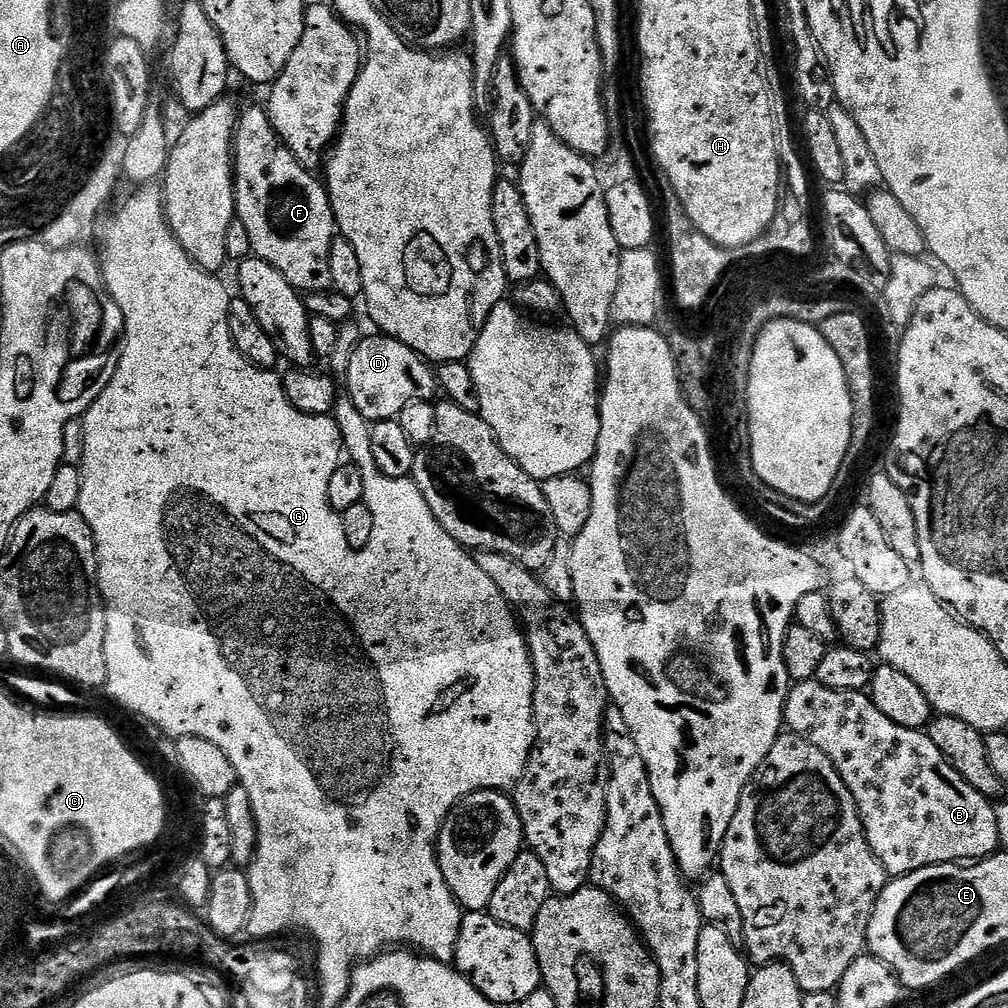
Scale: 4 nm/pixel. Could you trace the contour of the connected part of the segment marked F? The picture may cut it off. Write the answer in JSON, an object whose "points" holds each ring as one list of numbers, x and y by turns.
{"points":[[263,107,248,108,239,115,236,124,236,135,234,137,234,179,236,182,236,215,238,222,246,226,246,234,250,234,252,250,255,259,264,260,270,266,274,266,284,275,286,282,290,282,296,287,297,292,307,294,310,292,326,292,332,288,332,275,330,274,330,252,332,250,332,241,337,239,338,229,336,227,336,215,332,212,332,203,328,197,327,187,315,180,313,173,305,168,297,156,288,148,286,144,280,141,280,136,274,130,270,122,267,111]]}

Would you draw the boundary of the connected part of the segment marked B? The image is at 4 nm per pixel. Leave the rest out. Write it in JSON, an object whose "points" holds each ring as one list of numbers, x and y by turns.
{"points":[[814,678,801,680,788,689,784,722,789,733,806,738,830,758,834,770,838,770,842,782,846,782,846,790,850,790,854,798,866,842,889,877,905,876,926,866,984,860,1000,848,993,801,974,790,974,786,950,766,927,731,890,722,867,691,830,690]]}

